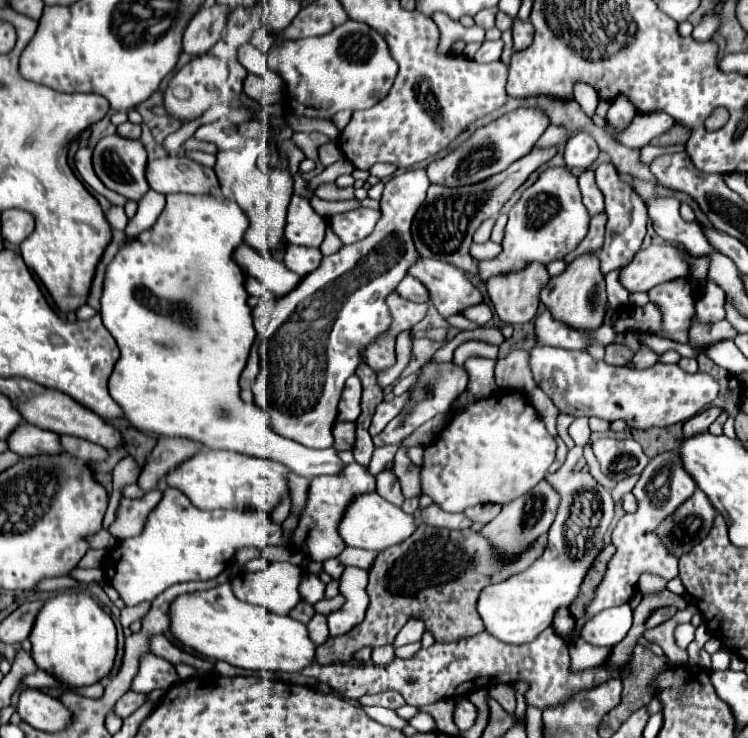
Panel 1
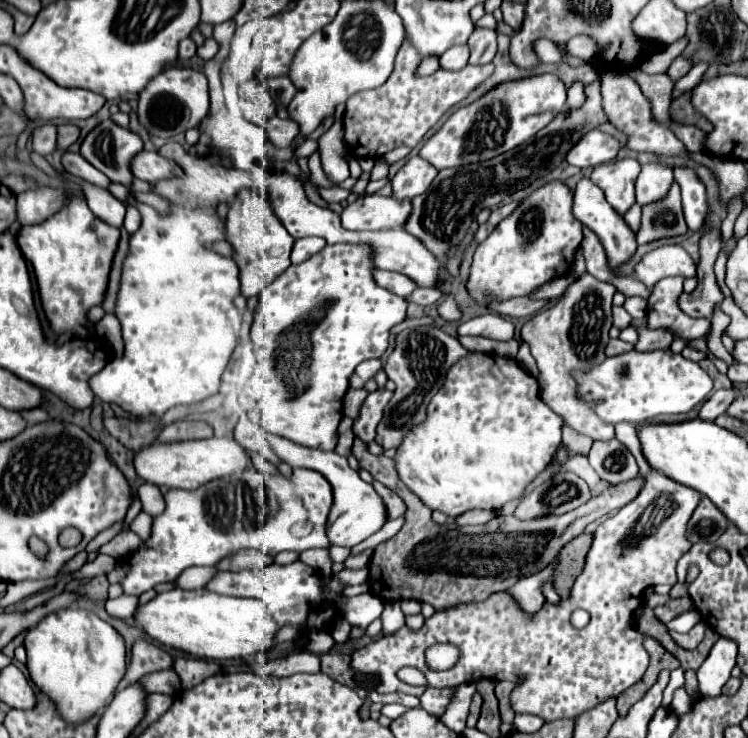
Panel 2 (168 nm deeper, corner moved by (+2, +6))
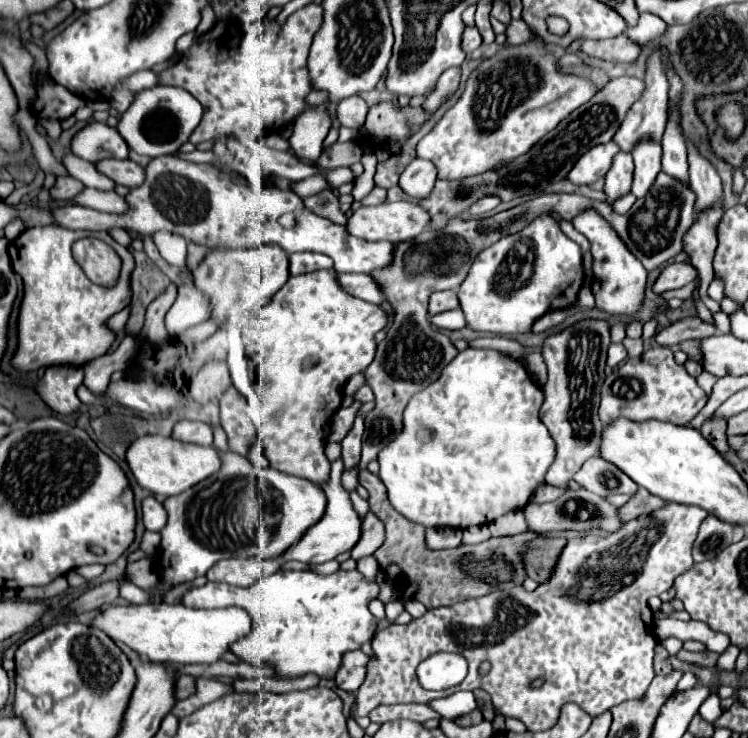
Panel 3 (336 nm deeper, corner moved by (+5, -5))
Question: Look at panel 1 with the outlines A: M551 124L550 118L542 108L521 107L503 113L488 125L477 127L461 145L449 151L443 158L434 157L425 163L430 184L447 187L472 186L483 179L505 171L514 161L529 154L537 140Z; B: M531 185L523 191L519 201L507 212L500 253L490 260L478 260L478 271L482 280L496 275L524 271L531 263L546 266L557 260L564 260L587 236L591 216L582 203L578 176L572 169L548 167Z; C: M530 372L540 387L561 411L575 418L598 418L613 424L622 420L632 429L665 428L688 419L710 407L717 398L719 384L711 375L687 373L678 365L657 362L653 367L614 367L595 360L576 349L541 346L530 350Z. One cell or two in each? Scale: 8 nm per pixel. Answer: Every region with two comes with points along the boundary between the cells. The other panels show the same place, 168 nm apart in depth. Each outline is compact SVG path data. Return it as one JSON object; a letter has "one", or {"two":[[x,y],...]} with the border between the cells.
{"A":"one","B":"one","C":"one"}

